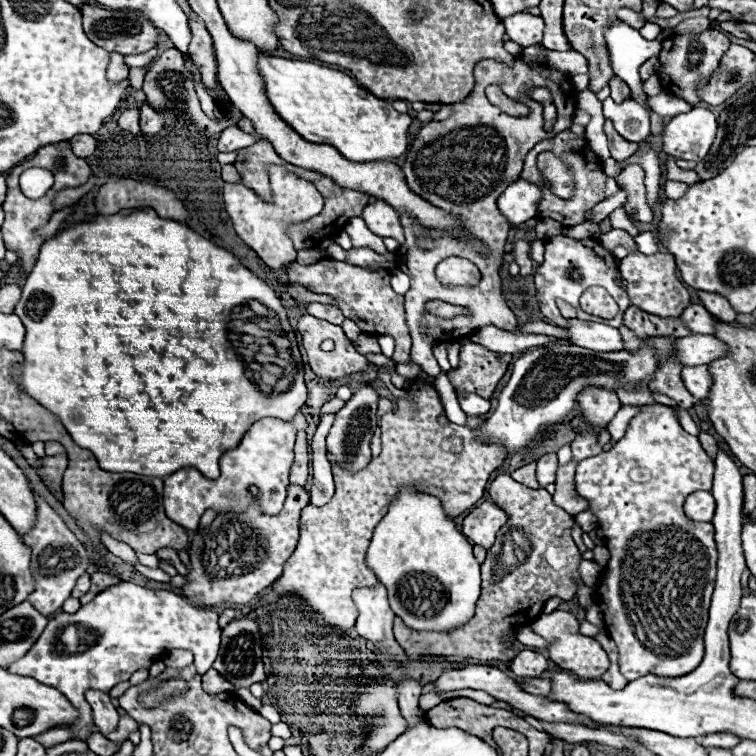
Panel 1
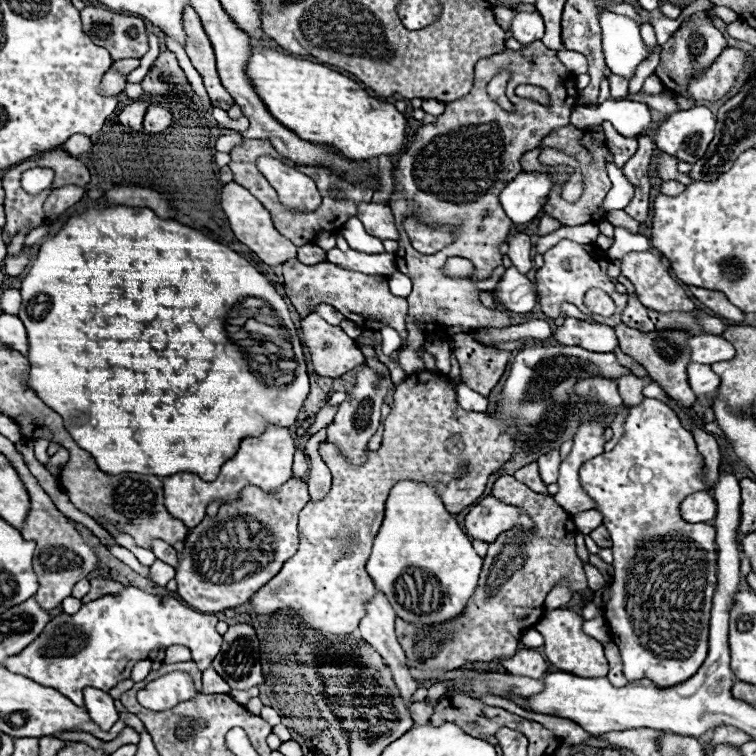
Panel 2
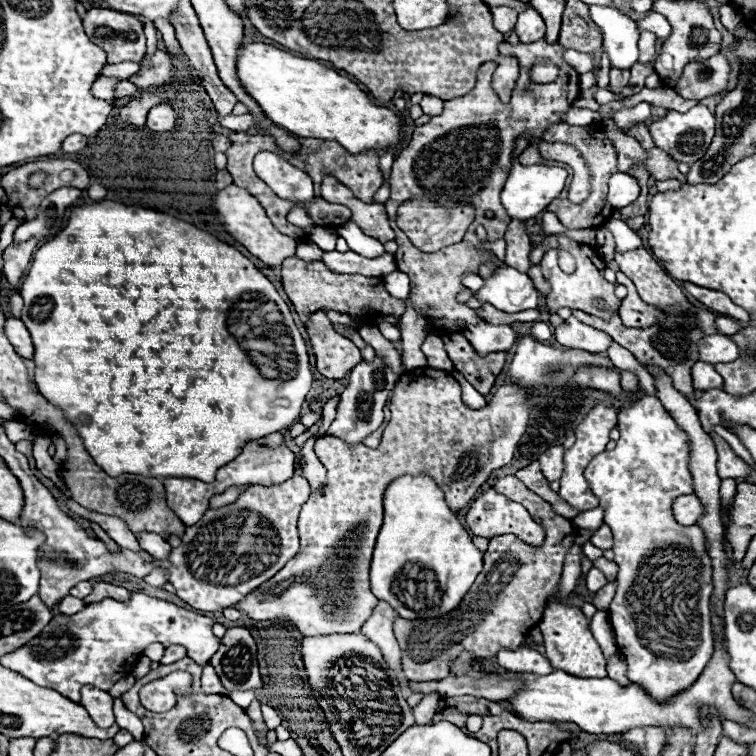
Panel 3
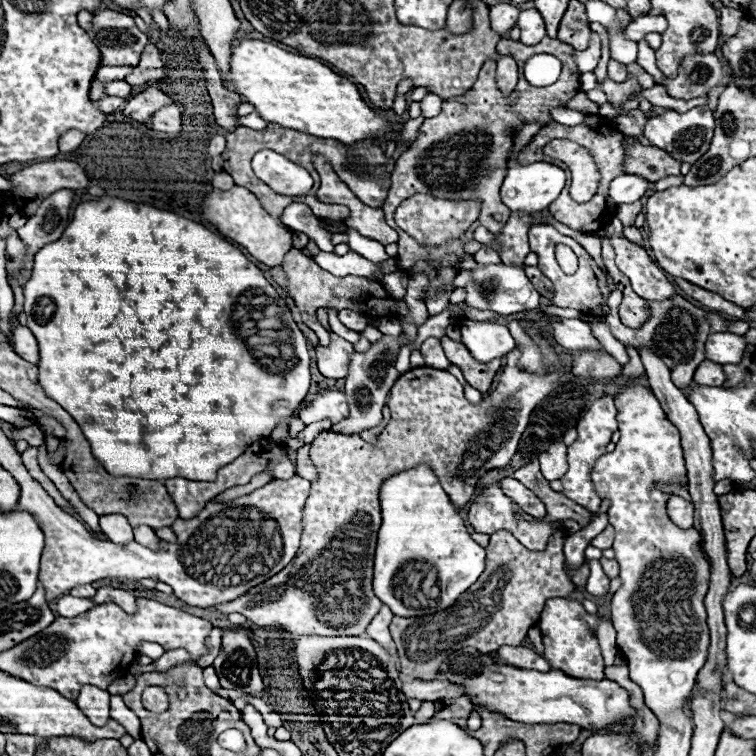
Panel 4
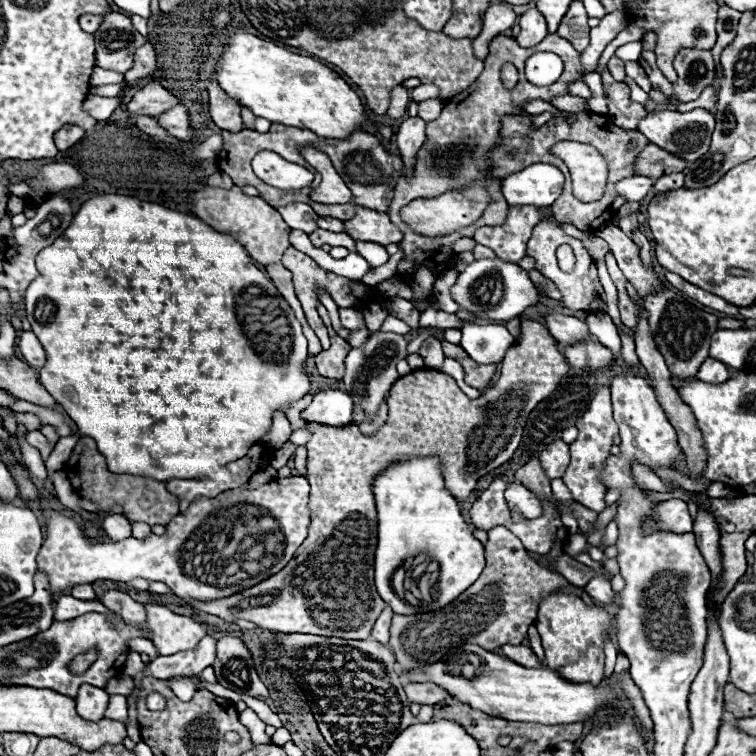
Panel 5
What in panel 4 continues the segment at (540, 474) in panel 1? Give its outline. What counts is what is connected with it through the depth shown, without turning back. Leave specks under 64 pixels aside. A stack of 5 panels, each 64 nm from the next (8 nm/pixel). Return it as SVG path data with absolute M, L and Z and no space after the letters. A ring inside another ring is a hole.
M554 442L546 452L540 454L538 460L540 460L540 466L542 466L542 474L548 482L560 480L568 470L566 446L562 442Z

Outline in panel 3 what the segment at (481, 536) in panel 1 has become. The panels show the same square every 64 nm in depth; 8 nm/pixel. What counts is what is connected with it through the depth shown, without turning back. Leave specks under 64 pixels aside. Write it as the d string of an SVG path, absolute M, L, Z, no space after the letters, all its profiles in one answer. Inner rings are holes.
M492 488L472 502L466 524L474 536L494 538L498 534L516 534L526 544L542 544L542 526L530 518L526 508Z

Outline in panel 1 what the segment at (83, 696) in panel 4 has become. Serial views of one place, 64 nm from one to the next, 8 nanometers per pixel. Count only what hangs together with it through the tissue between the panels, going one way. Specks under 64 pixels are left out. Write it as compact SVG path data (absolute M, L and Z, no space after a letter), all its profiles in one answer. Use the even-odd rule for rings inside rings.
M88 690L86 700L92 706L92 716L94 716L94 724L98 726L98 732L102 732L102 734L114 732L120 716L118 716L116 708L112 706L112 698L100 690Z

